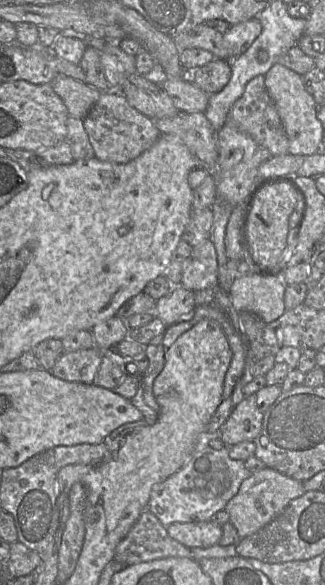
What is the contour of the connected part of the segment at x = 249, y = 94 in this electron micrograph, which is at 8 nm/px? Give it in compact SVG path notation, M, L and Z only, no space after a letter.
M258 75L247 83L243 95L227 114L225 124L249 134L259 145L268 149L272 156L288 153L289 139L276 106L266 89L264 75Z

